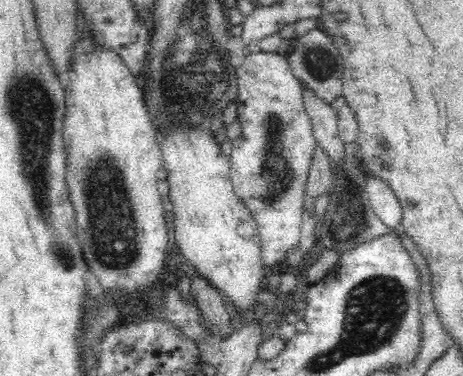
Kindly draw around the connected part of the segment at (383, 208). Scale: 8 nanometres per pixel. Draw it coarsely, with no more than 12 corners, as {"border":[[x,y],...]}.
{"border":[[367,172],[365,191],[375,215],[400,228],[402,209],[393,190]]}

